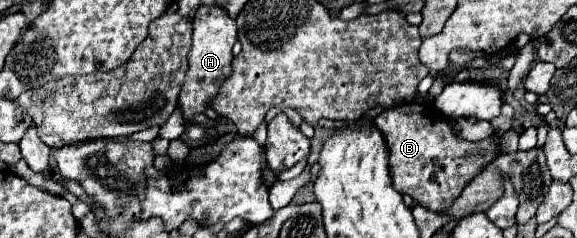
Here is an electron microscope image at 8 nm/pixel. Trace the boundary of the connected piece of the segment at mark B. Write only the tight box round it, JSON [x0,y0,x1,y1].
[375,102,499,214]

